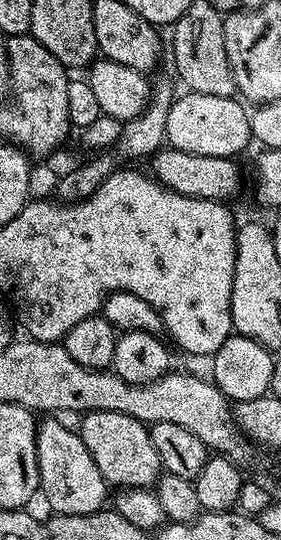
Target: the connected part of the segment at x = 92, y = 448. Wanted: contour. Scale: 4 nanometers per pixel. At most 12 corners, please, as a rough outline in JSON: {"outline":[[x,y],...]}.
{"outline":[[111,410],[80,420],[114,489],[153,488],[163,469],[150,425]]}

